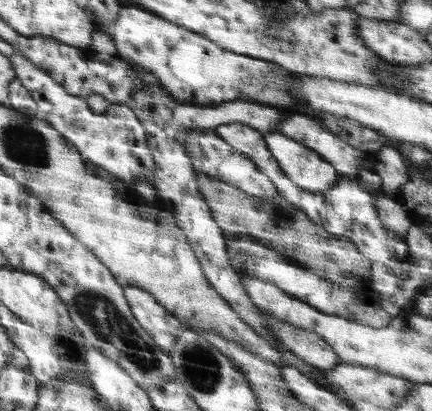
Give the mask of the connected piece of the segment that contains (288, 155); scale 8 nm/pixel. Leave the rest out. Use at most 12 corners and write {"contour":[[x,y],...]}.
{"contour":[[279,132],[265,136],[287,178],[327,192],[342,174],[317,151]]}

